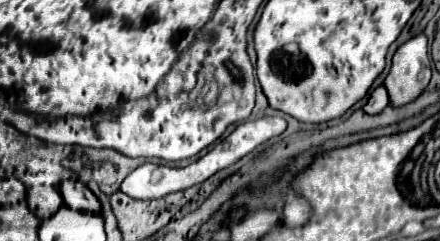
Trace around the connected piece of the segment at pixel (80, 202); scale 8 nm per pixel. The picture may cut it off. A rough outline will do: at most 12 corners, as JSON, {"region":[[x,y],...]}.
{"region":[[62,181],[70,209],[100,213],[100,201],[80,181]]}

